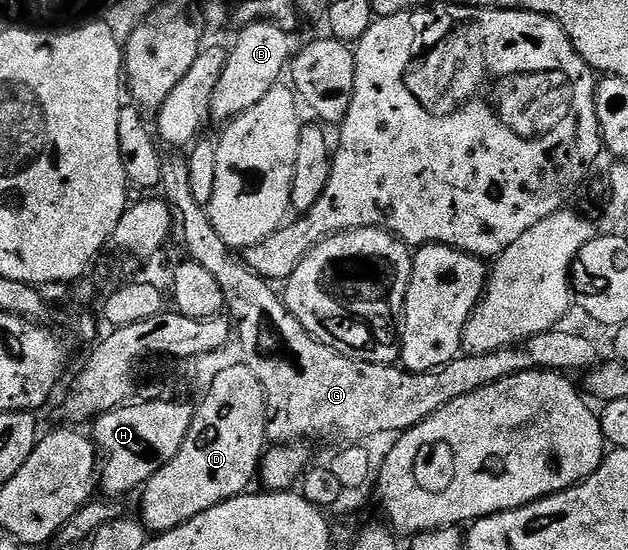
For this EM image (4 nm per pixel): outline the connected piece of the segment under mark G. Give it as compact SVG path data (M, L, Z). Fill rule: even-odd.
M165 157L159 189L164 201L172 207L178 219L178 234L184 237L184 250L188 253L185 255L191 261L202 264L202 268L206 268L206 272L210 272L210 276L218 280L218 288L222 288L224 305L231 321L240 322L238 338L240 334L240 350L244 353L243 365L248 366L254 376L258 376L264 389L264 403L268 405L269 443L300 444L308 440L304 438L341 438L341 443L344 444L360 444L368 440L364 438L376 438L379 434L396 436L405 430L411 430L419 422L426 421L434 412L446 408L446 404L458 400L458 396L470 396L470 392L478 392L498 380L506 380L510 376L531 370L587 372L601 361L599 348L586 335L571 334L570 331L564 330L565 328L547 330L533 338L526 338L515 346L498 348L494 352L465 353L442 368L421 374L415 374L396 364L383 366L377 362L347 358L345 354L322 344L314 335L306 332L306 328L302 328L300 321L288 310L283 297L277 291L275 294L272 291L275 289L245 265L243 259L224 243L222 236L218 236L218 228L214 228L205 203L199 202L192 191L192 170L186 159Z

